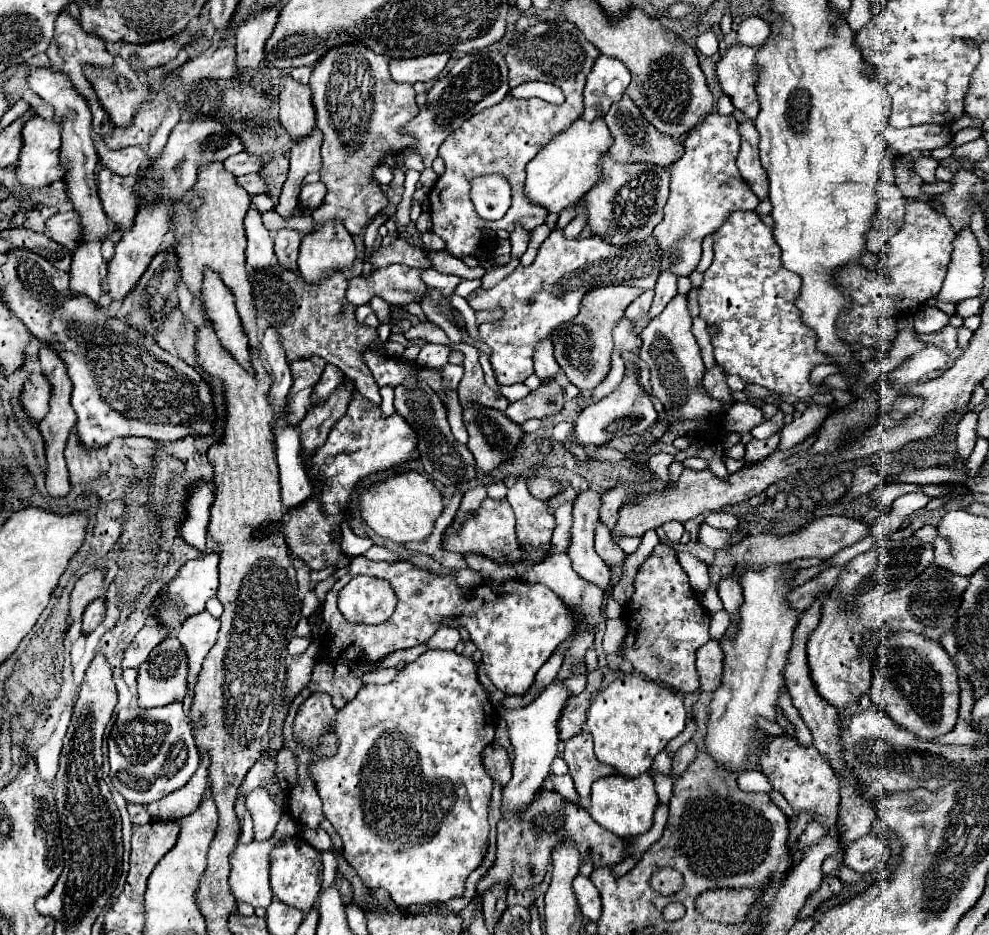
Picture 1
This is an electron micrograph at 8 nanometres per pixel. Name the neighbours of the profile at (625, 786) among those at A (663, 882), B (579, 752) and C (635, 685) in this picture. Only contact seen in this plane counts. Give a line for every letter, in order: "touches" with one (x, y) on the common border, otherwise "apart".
A: apart
B: touches (596, 780)
C: touches (632, 776)

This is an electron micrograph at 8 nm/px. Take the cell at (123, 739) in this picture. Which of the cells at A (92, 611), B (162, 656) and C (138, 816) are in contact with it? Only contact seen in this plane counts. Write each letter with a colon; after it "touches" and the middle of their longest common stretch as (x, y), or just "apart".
A: apart
B: touches (160, 706)
C: touches (137, 803)

